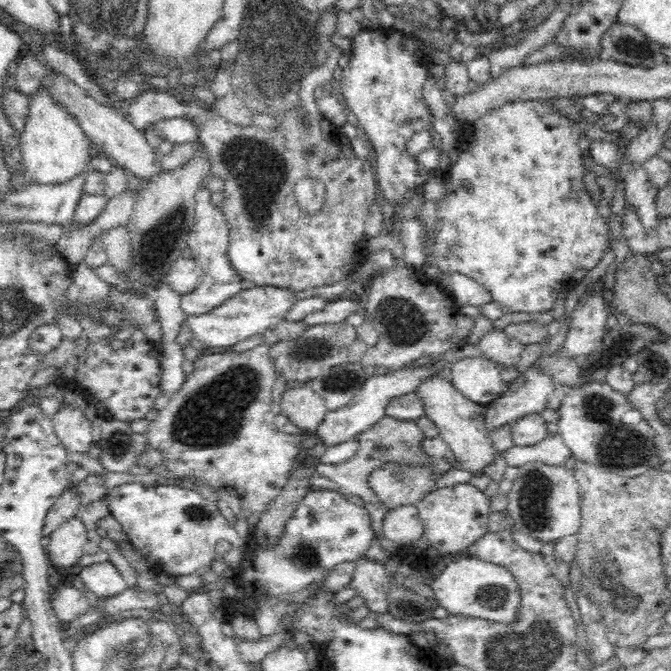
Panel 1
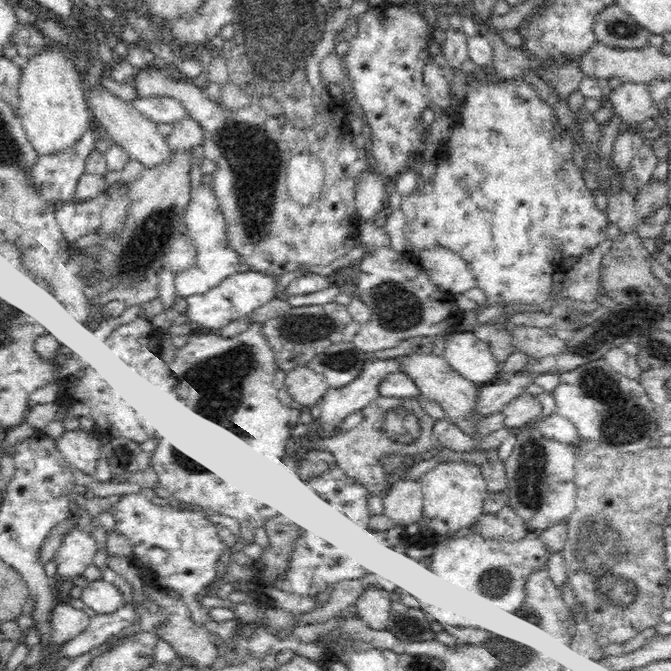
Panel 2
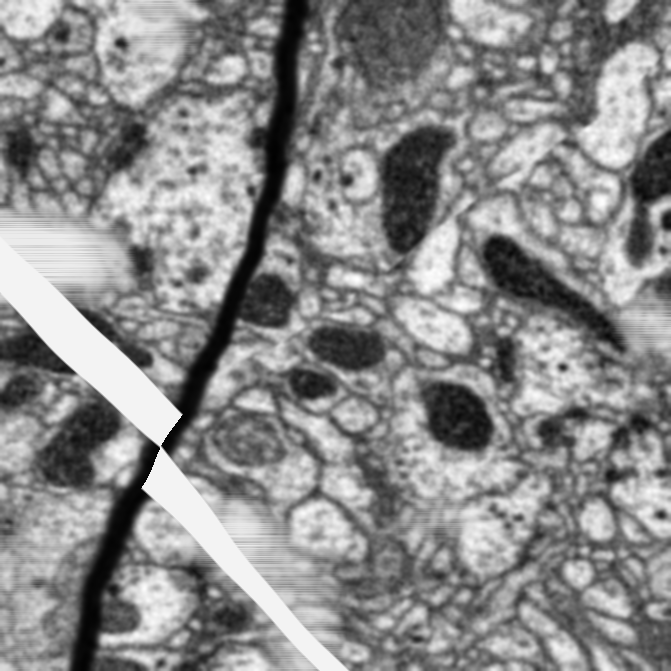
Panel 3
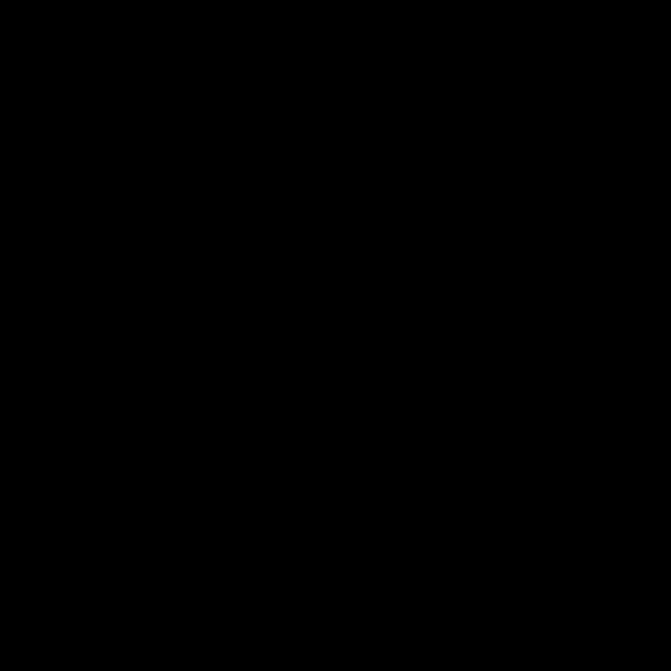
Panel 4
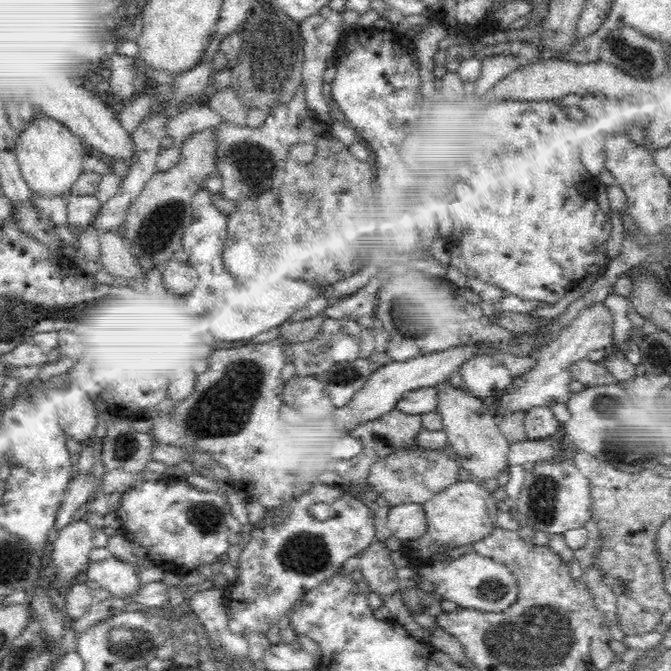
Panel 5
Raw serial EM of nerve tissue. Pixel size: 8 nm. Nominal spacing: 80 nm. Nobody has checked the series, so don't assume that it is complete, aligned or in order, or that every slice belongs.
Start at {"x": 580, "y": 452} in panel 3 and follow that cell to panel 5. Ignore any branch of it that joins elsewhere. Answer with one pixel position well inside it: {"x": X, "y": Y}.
{"x": 78, "y": 416}

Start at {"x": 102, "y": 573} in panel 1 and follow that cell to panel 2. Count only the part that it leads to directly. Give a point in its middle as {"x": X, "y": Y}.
{"x": 103, "y": 597}

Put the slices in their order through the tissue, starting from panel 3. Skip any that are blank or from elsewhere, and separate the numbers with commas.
3, 2, 1, 5

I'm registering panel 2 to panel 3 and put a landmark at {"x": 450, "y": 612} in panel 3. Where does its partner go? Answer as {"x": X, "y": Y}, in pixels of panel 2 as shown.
{"x": 222, "y": 626}

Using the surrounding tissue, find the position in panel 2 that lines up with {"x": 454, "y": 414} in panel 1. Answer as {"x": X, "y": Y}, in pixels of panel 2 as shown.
{"x": 452, "y": 392}

